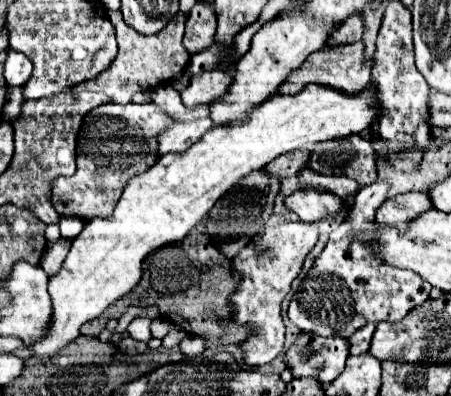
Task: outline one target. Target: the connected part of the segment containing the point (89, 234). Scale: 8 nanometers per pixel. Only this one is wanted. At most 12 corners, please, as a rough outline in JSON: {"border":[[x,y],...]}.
{"border":[[306,84],[128,182],[48,280],[40,362],[140,282],[240,178],[384,110]]}

